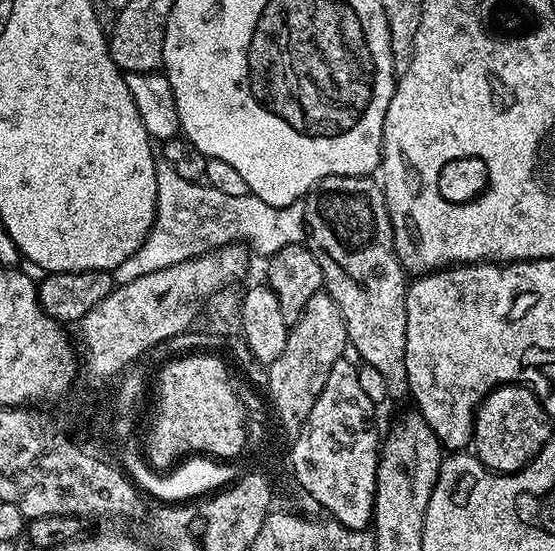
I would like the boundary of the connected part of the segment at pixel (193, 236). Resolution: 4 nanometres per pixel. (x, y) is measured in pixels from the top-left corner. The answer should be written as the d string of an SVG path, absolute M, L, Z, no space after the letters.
M164 163L157 166L155 191L157 214L151 231L139 251L112 270L111 276L117 285L126 285L131 283L131 279L163 271L163 267L183 263L192 257L202 257L214 249L222 249L224 245L240 243L254 254L262 253L262 258L268 259L283 247L302 244L307 237L305 206L301 203L280 209L252 195L223 195L223 191L215 191L201 181L183 179L183 175L176 173L175 167Z

